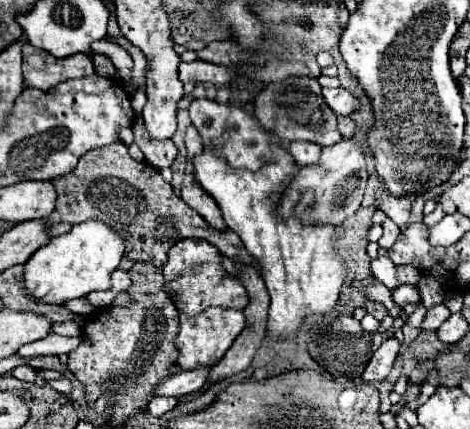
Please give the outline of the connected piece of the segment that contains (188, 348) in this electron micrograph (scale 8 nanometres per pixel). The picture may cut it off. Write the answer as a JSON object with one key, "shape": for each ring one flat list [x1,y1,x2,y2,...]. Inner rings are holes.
{"shape":[[207,308,201,316,195,318,181,314,179,336,177,336,177,348,179,348,177,366,181,366,183,370,195,370,199,366,209,366,219,362,243,328,245,328,245,316,241,310]]}

